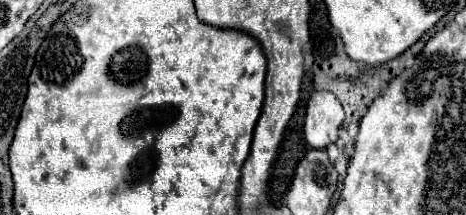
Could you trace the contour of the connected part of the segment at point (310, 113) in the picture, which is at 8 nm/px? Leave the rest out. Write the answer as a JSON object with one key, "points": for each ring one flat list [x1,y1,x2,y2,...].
{"points":[[314,91,308,99,304,119,304,139,314,149,326,149,338,141,338,131,344,121,340,101,328,91]]}

